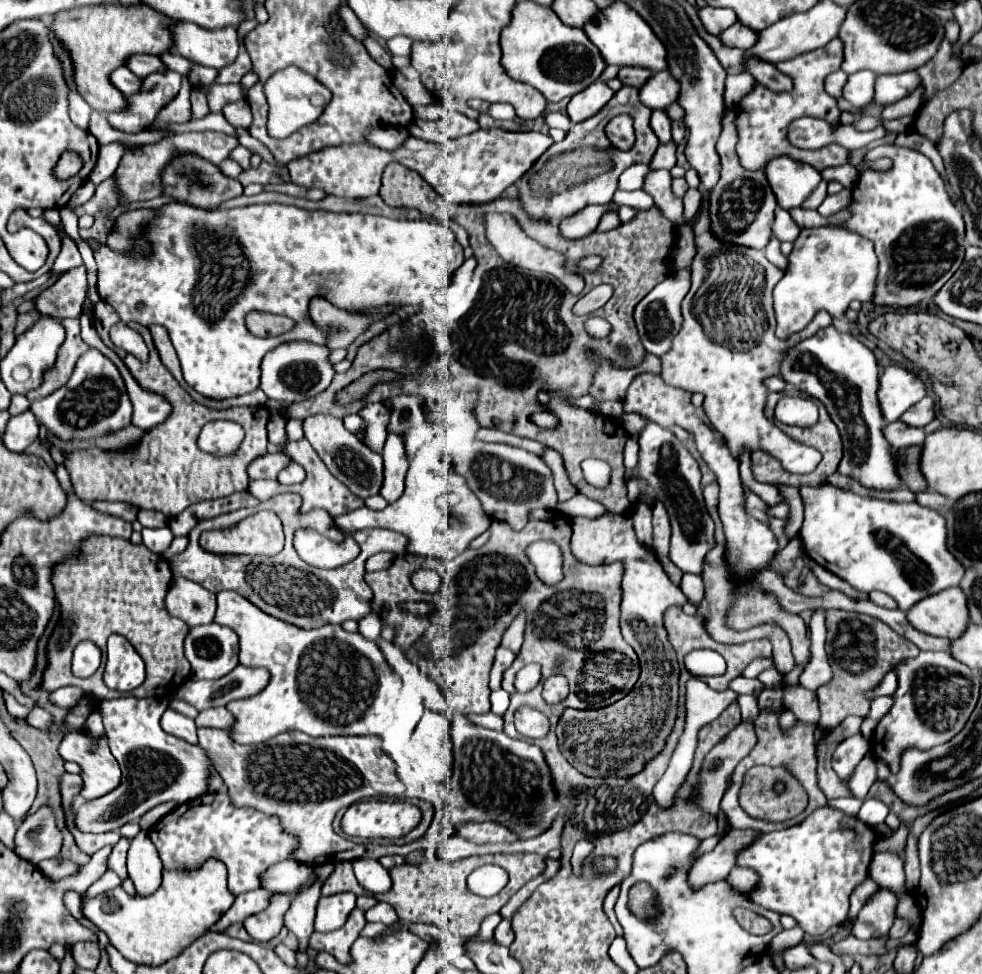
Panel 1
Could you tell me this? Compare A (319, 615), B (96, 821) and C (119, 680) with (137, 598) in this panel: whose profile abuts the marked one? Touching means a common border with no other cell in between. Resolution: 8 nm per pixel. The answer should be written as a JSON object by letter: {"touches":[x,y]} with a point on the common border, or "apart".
{"A":{"touches":[169,567]},"B":{"touches":[133,696]},"C":{"touches":[138,655]}}

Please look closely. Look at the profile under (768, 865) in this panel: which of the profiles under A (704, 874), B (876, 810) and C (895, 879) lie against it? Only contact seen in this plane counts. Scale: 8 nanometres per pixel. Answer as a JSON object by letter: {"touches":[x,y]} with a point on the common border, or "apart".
{"A":{"touches":[743,847]},"B":{"touches":[863,822]},"C":{"touches":[869,865]}}

